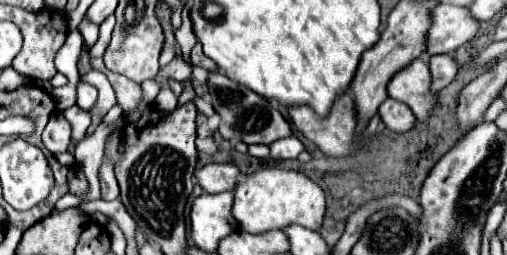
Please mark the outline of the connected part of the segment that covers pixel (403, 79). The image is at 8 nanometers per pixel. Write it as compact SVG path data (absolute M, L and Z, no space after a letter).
M416 58L404 70L398 70L388 82L388 96L408 104L418 120L426 120L434 106L428 62Z

